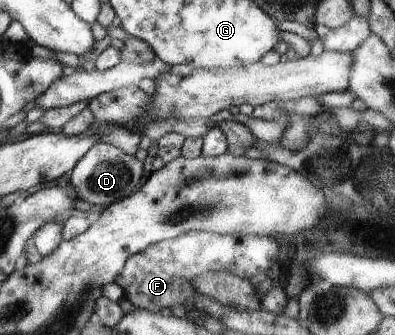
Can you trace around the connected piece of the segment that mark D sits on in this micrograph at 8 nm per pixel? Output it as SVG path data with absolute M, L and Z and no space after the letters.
M97 142L70 171L70 185L76 185L76 195L80 200L102 207L112 206L112 203L119 202L122 197L128 198L138 189L144 175L142 169L142 163L134 155L127 155L114 145Z

